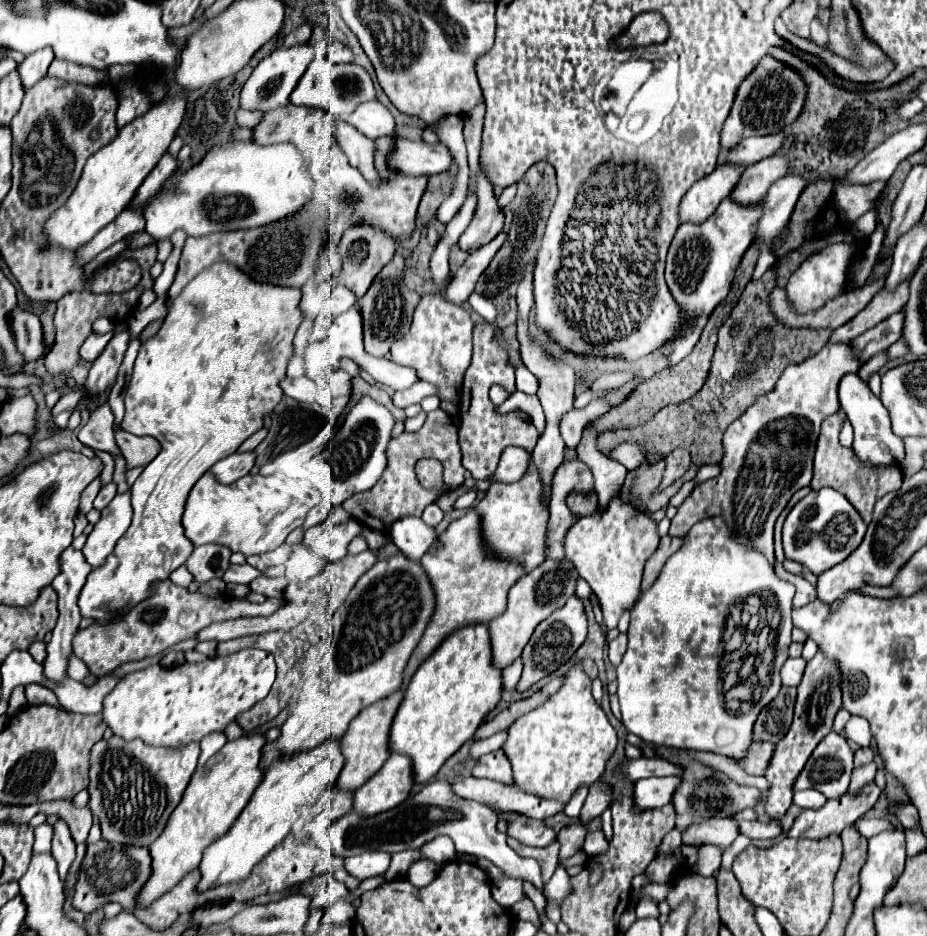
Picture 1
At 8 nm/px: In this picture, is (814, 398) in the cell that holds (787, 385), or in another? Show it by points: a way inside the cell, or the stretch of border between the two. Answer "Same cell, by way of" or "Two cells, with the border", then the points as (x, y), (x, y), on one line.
Same cell, by way of (794, 385)

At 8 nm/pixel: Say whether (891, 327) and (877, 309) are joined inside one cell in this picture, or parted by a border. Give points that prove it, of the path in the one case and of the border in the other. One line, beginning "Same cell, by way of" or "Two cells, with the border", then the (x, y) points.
Two cells, with the border (852, 341), (864, 334), (866, 330), (870, 330), (870, 328), (879, 324), (882, 320), (886, 320), (892, 314), (899, 312), (904, 307)

